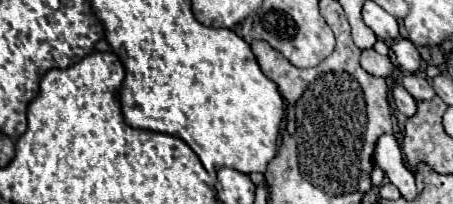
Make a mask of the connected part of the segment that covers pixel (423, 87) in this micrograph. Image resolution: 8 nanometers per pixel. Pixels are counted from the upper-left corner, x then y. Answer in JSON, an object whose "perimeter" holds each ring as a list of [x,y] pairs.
{"perimeter":[[[407,74],[403,80],[401,80],[403,88],[417,100],[433,100],[435,98],[435,90],[431,88],[431,82],[423,76],[417,76],[417,74]]]}

